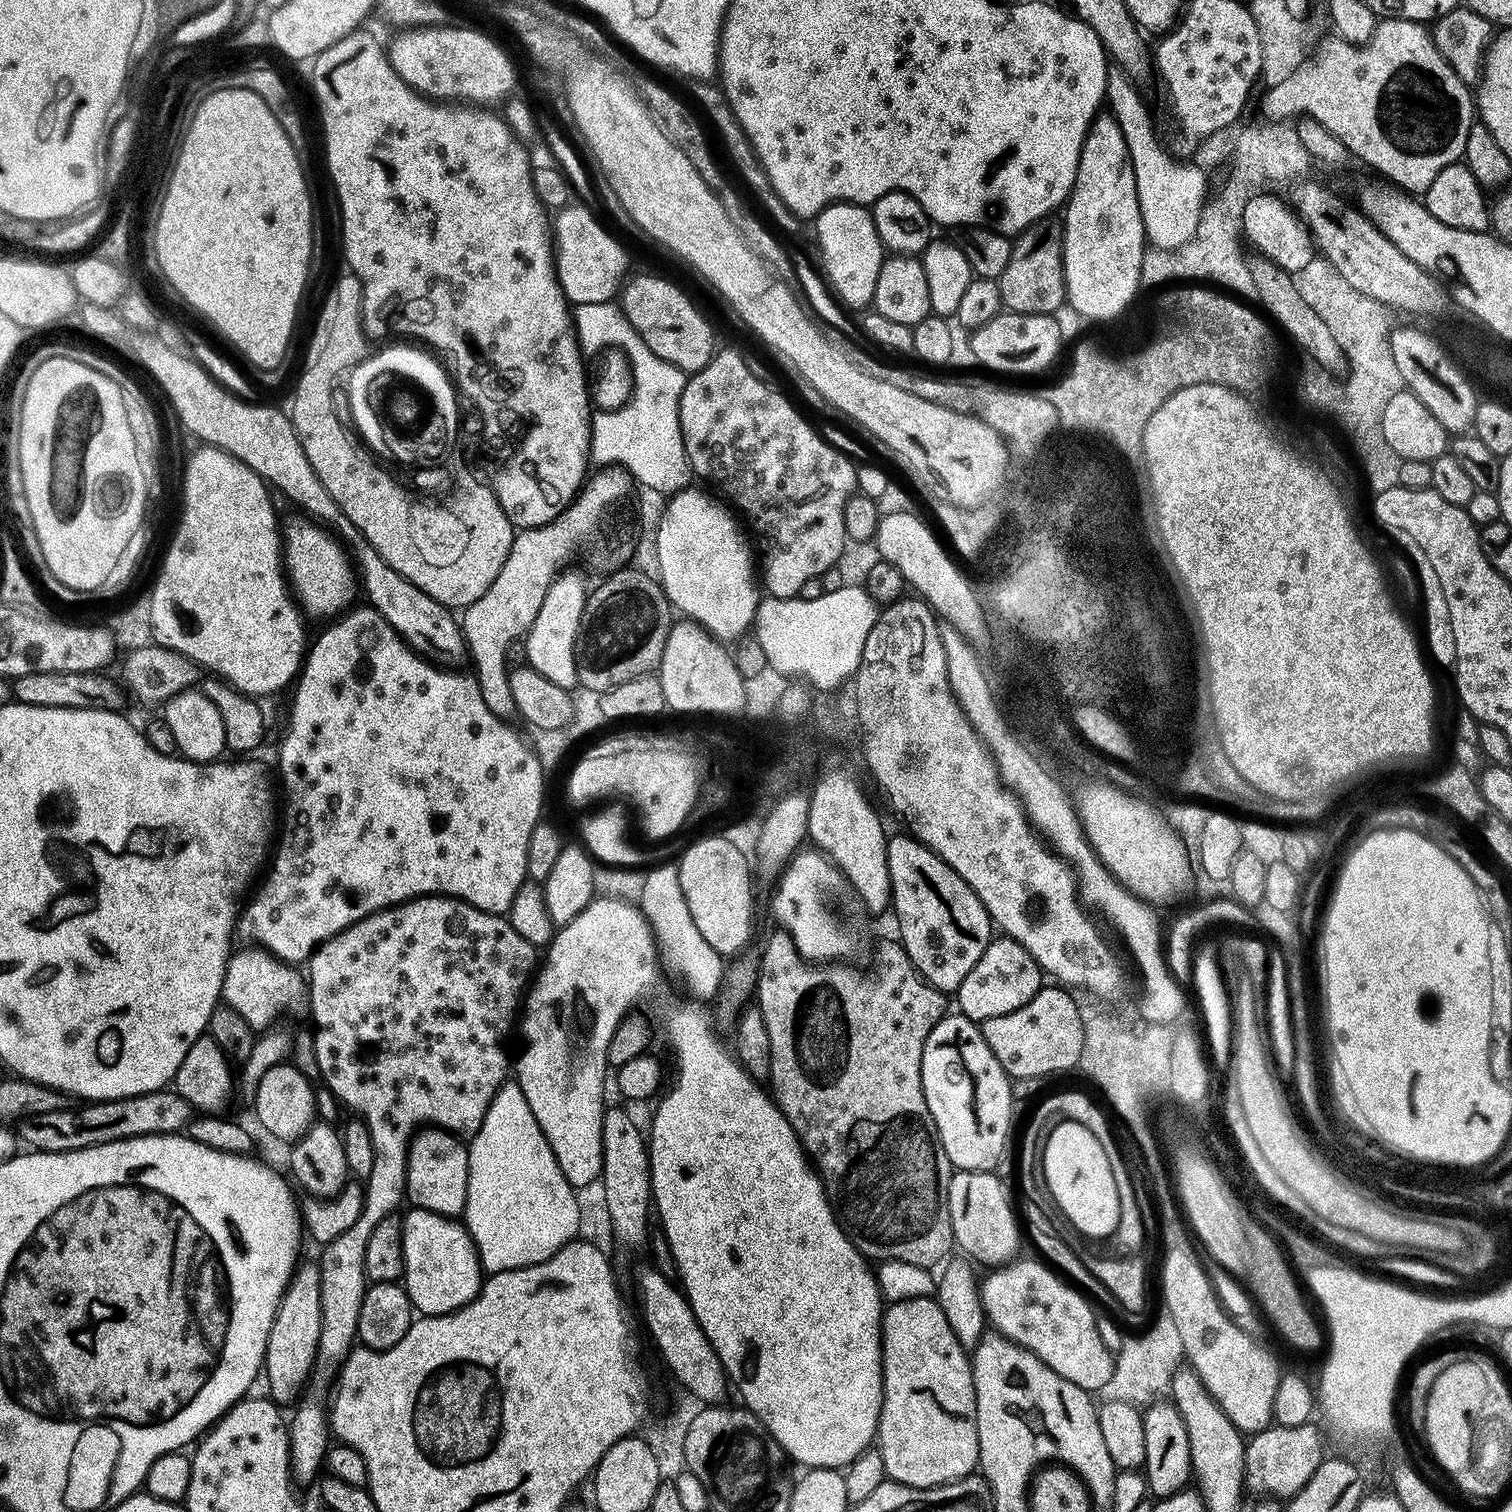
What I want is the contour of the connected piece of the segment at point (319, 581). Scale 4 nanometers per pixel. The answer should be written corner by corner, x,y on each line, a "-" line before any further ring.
303,519
283,525
283,571
305,617
328,622
353,607
356,590
358,594
357,570
348,549
327,527

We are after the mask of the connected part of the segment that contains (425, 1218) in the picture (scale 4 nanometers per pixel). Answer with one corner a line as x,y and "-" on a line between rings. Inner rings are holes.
415,1206
407,1209
409,1212
402,1216
404,1225
404,1233
402,1234
402,1250
404,1251
404,1275
402,1277
402,1285
408,1294
409,1302
413,1309
420,1316
441,1316
447,1312
458,1310
462,1306
466,1306
480,1292
482,1283
482,1269
480,1267
480,1255
476,1253
476,1244
472,1241
472,1235
469,1234
467,1227
463,1223
457,1222
455,1219
447,1216
440,1216
437,1212
431,1212
425,1208
417,1208

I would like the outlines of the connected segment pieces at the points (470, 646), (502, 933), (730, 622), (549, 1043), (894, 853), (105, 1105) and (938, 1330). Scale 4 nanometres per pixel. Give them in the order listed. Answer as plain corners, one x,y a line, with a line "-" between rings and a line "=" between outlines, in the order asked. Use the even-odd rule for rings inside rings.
618,465
601,467
595,471
585,486
580,490
563,514
544,527
521,529
512,539
511,552
503,563
502,570
488,588
484,599
478,606
463,609
460,614
460,625
469,659
475,662
474,675
479,682
479,692
482,700
496,717
510,720
517,713
513,695
510,694
508,678
507,646
526,635
533,624
549,586
558,576
564,565
577,550
578,546
593,546
592,554
596,558
606,558
611,567
625,565
634,554
634,540
628,537
630,526
634,520
628,508
632,506
634,479
629,471
=
418,896
414,900
408,900
405,904
395,904
392,908
383,908
378,910
374,914
370,914
366,918
362,918
358,922
354,922
346,930
342,930
338,934
334,934
326,942
322,942
314,949
312,955
308,957
306,961
306,967
308,967
308,976
306,980
306,1000
308,996
308,1004
312,1007
312,1020
316,1023
316,1068
320,1071
323,1087
329,1088
336,1096
336,1099
346,1109
349,1108
349,1113
355,1114
359,1119
364,1121
366,1130
370,1130
370,1142
374,1146
374,1167
370,1170
370,1178
363,1185
364,1190
364,1205
362,1206
362,1214
358,1214
358,1222
354,1222
354,1226
350,1226
350,1230
340,1232
338,1238
334,1238
328,1244
323,1245
319,1249
320,1257
318,1257
318,1263
320,1266
320,1281
322,1282
322,1334
318,1338
318,1350
316,1351
316,1362
314,1365
315,1379
331,1381
333,1377
340,1371
340,1365
343,1364
344,1359
347,1358
349,1352
352,1351
354,1345
357,1343
358,1332
358,1318
362,1311
362,1302
364,1295
366,1295
370,1281
366,1270
366,1242
370,1242
370,1234
374,1234
374,1226
378,1226
378,1222
382,1222
387,1216
393,1215
397,1210
396,1207
401,1203
402,1205
406,1200
406,1193
404,1190
404,1183
408,1177
408,1145
412,1143
413,1136
417,1131
425,1126
435,1126
443,1128
446,1132
451,1132
454,1136
461,1138
471,1138
475,1136
477,1130
482,1126
482,1122
486,1118
486,1110
490,1106
490,1102
498,1094
498,1090
506,1083
510,1076
510,1056
508,1060
508,1035
514,1032
514,1025
518,1020
518,1009
522,1004
522,997
525,995
526,989
529,987
530,981
534,976
534,969
538,964
538,956
536,960
537,949
530,942
526,942
526,938
522,938
522,934
518,934
518,930
514,930
514,926
508,923
507,919
503,915
494,912
483,912
478,910
474,906
470,906
464,900
453,900
451,896
=
688,486
683,491
676,492
664,508
657,530
658,580
668,596
669,604
681,617
700,624
721,642
736,642
745,635
744,631
748,632
753,627
756,608
762,599
758,572
756,568
752,569
753,549
741,521
715,495
707,496
694,487
=
601,895
594,898
574,918
569,924
563,925
553,935
551,944
547,945
546,952
548,957
543,957
534,979
526,992
526,999
522,1004
522,1023
519,1025
518,1032
524,1035
524,1049
520,1052
520,1057
514,1060
514,1080
519,1084
522,1094
526,1094
526,1102
530,1102
530,1110
534,1118
538,1118
538,1126
542,1126
542,1134
546,1134
546,1142
550,1142
550,1150
554,1150
554,1158
558,1158
558,1166
572,1187
577,1190
583,1190
587,1184
595,1185
600,1179
600,1155
602,1154
602,1126
604,1125
604,1110
606,1101
604,1101
604,1075
610,1072
607,1062
607,1047
610,1046
610,1040
614,1037
614,1032
621,1020
633,1011
643,996
648,996
656,988
656,983
660,980
662,973
662,960
658,955
658,945
655,936
652,935
652,928
648,925
648,919
635,903
619,900
614,897
=
911,835
887,837
888,873
892,883
891,907
896,907
896,920
900,923
899,943
903,944
906,954
912,960
921,976
928,980
939,992
955,993
962,986
962,978
974,970
978,958
986,946
994,939
994,925
984,909
984,903
974,894
974,890
941,856
931,852
925,844
=
160,1089
130,1098
95,1101
83,1105
83,1110
67,1108
48,1114
32,1115
19,1121
17,1135
39,1152
64,1153
93,1148
112,1141
128,1140
130,1137
171,1135
183,1131
193,1119
194,1109
173,1089
=
932,1296
889,1303
880,1325
880,1345
884,1363
884,1397
875,1443
885,1464
887,1479
915,1488
929,1488
973,1475
980,1455
972,1362
958,1338
954,1338
954,1330
950,1330
950,1322
946,1322
940,1303

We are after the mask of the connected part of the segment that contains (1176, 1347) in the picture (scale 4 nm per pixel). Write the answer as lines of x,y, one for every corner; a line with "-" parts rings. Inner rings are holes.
1166,1308
1161,1309
1160,1312
1141,1343
1136,1336
1124,1337
1122,1346
1114,1356
1115,1368
1111,1372
1111,1378
1096,1393
1099,1403
1124,1401
1144,1406
1157,1397
1156,1392
1171,1385
1174,1373
1183,1363
1184,1347
1173,1315

